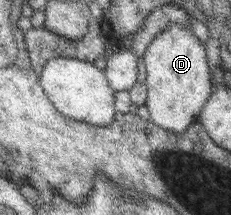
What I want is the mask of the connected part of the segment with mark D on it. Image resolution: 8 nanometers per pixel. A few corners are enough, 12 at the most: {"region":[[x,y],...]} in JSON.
{"region":[[189,26],[145,47],[151,124],[182,133],[213,88]]}

